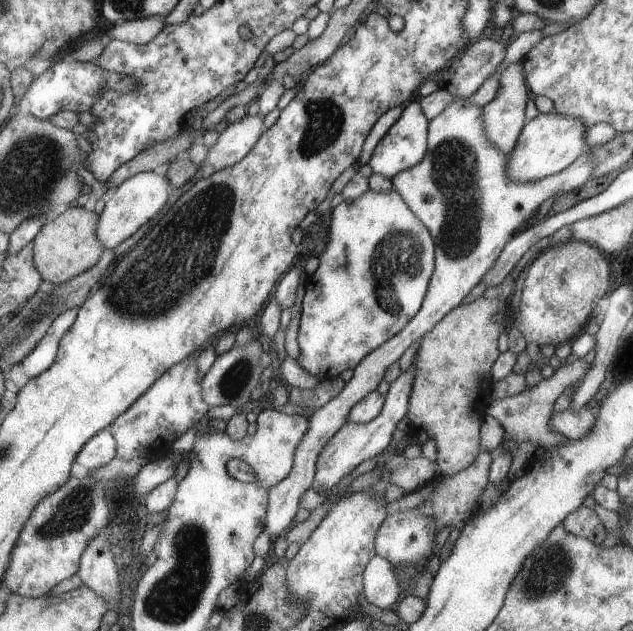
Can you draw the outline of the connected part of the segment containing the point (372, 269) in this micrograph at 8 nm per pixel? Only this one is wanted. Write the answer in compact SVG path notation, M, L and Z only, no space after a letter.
M392 189L390 192L366 191L359 199L344 200L335 209L331 209L331 230L329 230L329 243L327 250L319 256L319 268L309 276L305 282L306 296L301 304L301 325L299 326L299 349L301 355L298 364L321 381L331 376L337 378L344 370L355 370L371 353L396 337L418 315L425 301L427 286L430 285L430 277L434 274L434 254L437 252L437 244L433 236L427 231L423 222L410 210L405 200Z

